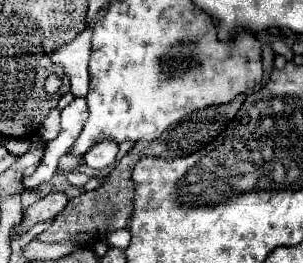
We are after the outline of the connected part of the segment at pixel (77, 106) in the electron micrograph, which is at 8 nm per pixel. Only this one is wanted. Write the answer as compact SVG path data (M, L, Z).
M75 97L63 111L61 111L61 131L59 135L47 143L45 147L45 155L37 167L37 171L23 179L23 187L33 189L39 187L41 183L49 181L55 171L57 171L57 163L59 157L65 155L65 151L73 145L73 141L79 137L85 121L89 117L89 109L87 109L87 101L85 97Z

